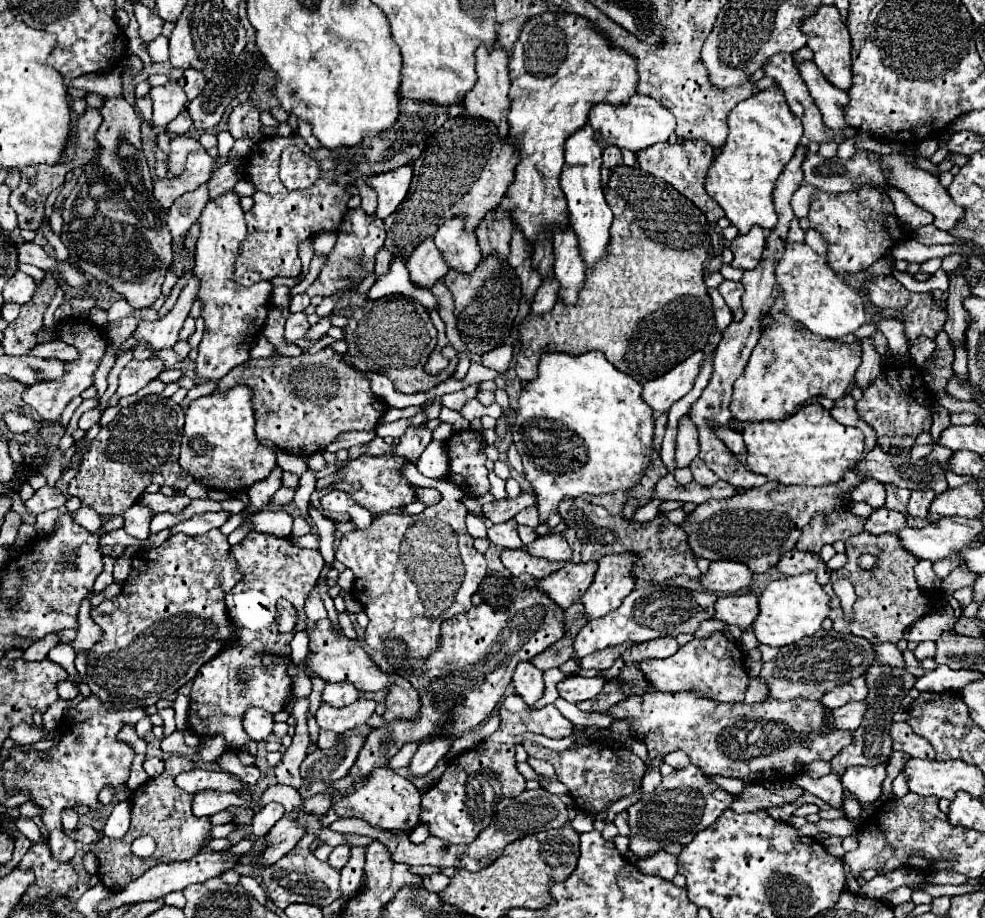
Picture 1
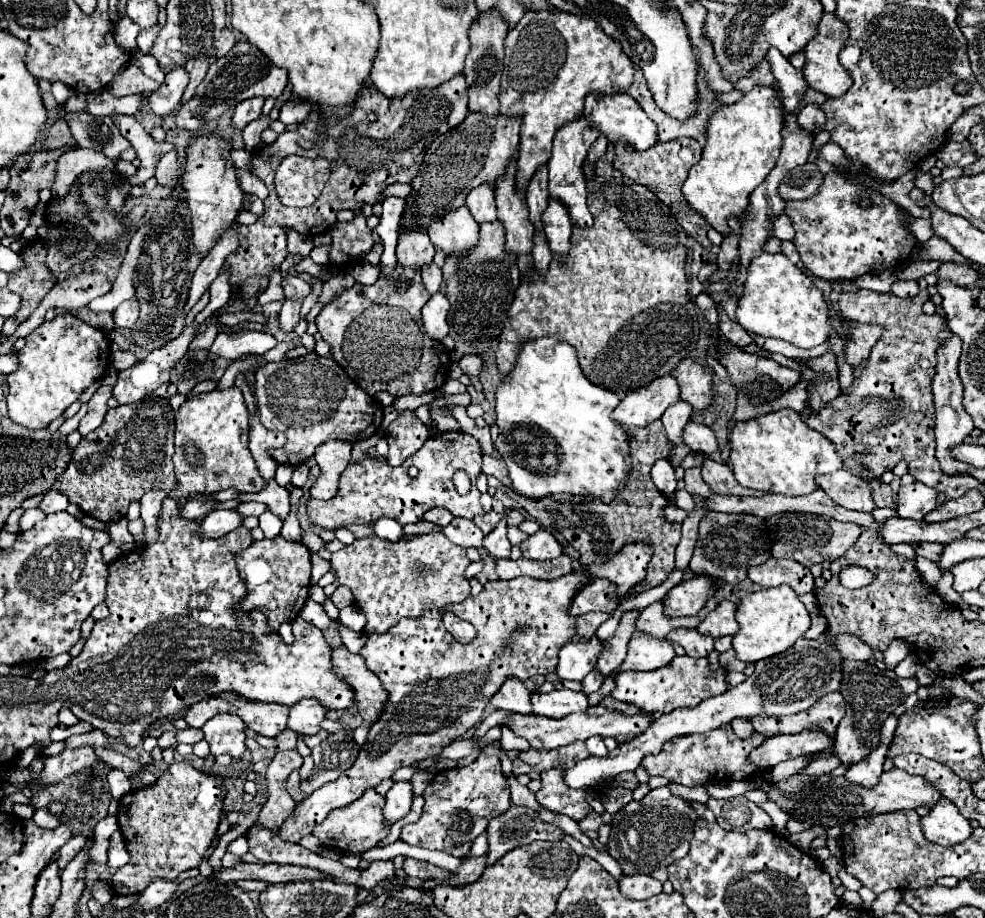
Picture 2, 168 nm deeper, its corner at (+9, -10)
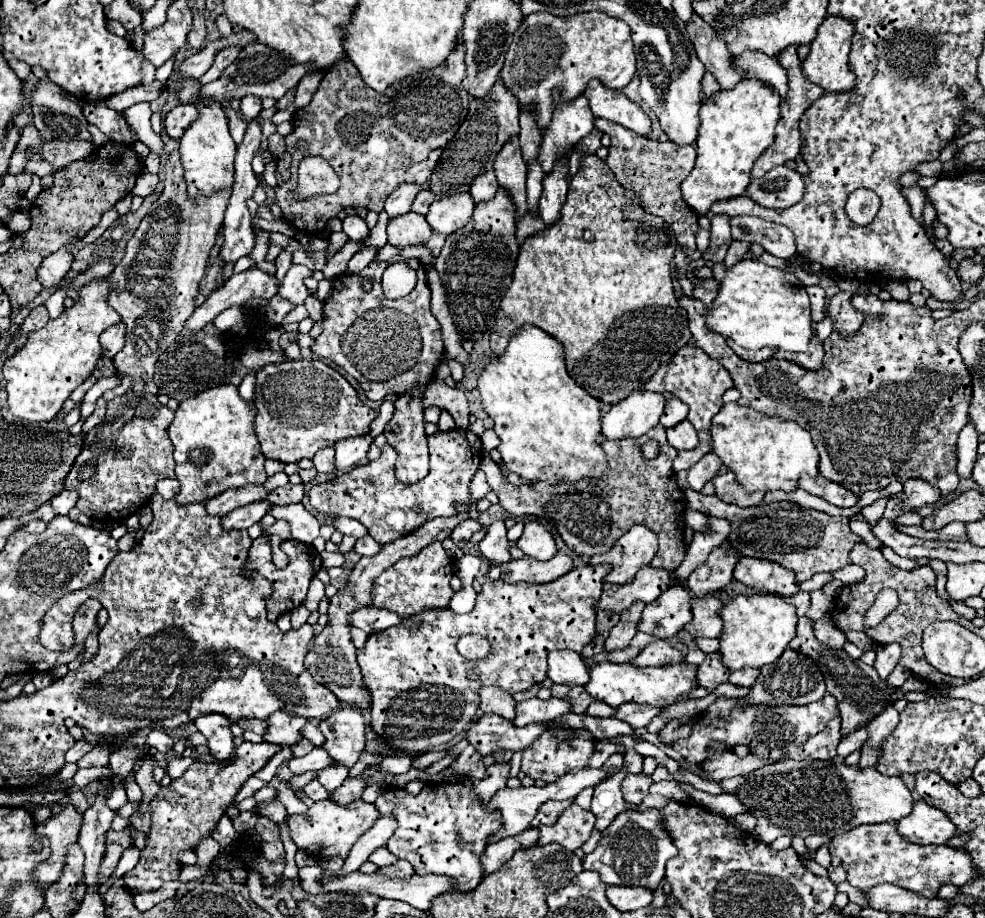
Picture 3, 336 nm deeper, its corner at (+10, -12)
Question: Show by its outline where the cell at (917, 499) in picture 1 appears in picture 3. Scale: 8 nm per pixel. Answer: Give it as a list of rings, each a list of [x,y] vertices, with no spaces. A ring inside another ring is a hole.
[[[910,478],[904,482],[904,492],[902,492],[902,504],[910,510],[918,510],[922,506],[934,504],[940,500],[940,490],[930,486],[928,482],[920,478]]]

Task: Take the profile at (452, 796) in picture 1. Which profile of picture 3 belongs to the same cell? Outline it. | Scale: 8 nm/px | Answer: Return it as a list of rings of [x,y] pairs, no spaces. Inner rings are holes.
[[[492,764],[486,768],[486,776],[482,780],[468,778],[468,780],[460,780],[460,784],[444,784],[444,782],[432,784],[430,782],[430,784],[424,784],[424,788],[420,790],[420,794],[416,798],[396,786],[386,788],[374,802],[382,816],[394,814],[398,818],[398,828],[396,828],[394,836],[388,840],[386,848],[400,860],[408,860],[416,868],[416,874],[446,874],[456,880],[458,890],[462,890],[462,892],[474,890],[482,880],[482,866],[480,866],[478,858],[486,848],[486,838],[490,834],[494,834],[502,824],[500,812],[488,812],[488,810],[484,810],[484,804],[488,800],[492,800],[492,796],[500,788],[506,786],[508,770],[510,770],[508,764]]]

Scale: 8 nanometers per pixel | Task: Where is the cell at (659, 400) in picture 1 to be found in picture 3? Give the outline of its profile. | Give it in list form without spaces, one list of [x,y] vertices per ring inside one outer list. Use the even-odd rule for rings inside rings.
[[[632,392],[620,404],[614,404],[602,418],[602,434],[606,438],[638,438],[654,428],[664,410],[666,398],[658,392]]]

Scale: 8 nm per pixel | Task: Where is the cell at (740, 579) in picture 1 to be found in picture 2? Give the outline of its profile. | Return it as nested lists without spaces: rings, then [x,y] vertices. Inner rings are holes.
[[[693,576],[681,580],[663,598],[663,612],[667,618],[695,616],[707,602],[713,590],[713,580],[703,576]]]

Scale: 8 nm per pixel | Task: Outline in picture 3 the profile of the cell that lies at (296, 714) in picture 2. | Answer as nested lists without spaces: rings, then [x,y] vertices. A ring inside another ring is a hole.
[[[274,712],[268,720],[268,732],[264,736],[266,742],[272,744],[288,744],[294,746],[298,740],[302,740],[302,728],[306,726],[306,718],[292,716],[290,712]]]

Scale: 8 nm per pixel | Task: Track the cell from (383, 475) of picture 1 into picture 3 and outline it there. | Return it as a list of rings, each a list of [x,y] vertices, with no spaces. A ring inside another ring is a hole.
[[[452,430],[428,436],[430,448],[430,472],[416,484],[400,484],[394,476],[394,448],[384,446],[382,456],[376,462],[352,466],[352,470],[336,476],[334,480],[314,484],[308,492],[310,504],[324,518],[354,518],[370,528],[370,536],[380,542],[398,540],[424,522],[438,516],[454,516],[458,504],[468,506],[470,518],[480,518],[480,510],[470,498],[470,480],[480,466],[480,438],[472,432]]]

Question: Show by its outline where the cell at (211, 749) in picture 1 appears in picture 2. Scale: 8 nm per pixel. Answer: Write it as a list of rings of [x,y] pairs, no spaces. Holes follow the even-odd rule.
[[[217,714],[205,722],[205,740],[211,746],[211,754],[229,754],[231,758],[241,758],[245,752],[245,724],[239,716]]]

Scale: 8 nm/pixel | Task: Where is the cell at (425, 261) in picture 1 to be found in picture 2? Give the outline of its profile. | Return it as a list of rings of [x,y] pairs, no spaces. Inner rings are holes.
[[[403,228],[397,242],[397,260],[403,266],[431,264],[435,246],[431,244],[425,228]]]

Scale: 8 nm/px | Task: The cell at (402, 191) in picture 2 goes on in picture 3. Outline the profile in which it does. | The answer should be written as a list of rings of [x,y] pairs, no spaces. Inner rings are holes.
[[[423,190],[416,196],[411,210],[425,216],[434,200],[434,194],[432,194],[429,190]]]

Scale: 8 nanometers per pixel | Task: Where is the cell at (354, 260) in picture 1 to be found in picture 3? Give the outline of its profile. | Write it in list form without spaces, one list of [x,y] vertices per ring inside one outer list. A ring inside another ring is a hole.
[[[350,214],[350,216],[344,218],[344,232],[348,234],[350,240],[362,242],[362,240],[366,240],[366,236],[368,236],[368,226],[366,226],[364,218],[360,218],[360,216],[356,216],[356,214]]]

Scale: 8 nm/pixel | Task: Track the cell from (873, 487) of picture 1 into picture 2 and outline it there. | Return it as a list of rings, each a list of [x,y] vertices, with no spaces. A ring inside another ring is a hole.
[[[843,468],[829,476],[817,476],[815,482],[835,504],[847,510],[861,510],[861,512],[875,510],[871,486],[859,476],[855,476],[851,470]]]

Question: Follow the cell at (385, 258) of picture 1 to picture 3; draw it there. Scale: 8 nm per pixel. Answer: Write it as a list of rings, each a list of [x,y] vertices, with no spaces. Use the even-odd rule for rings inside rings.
[[[380,212],[378,224],[370,230],[370,236],[364,240],[362,248],[384,248],[386,246],[386,224],[388,224],[388,214]]]

